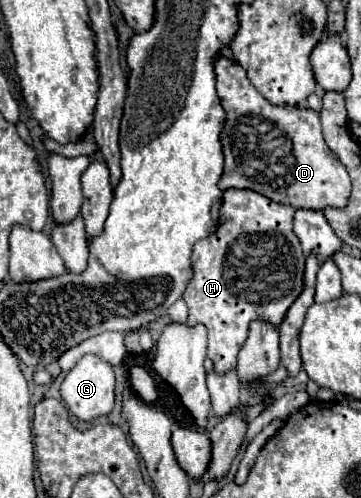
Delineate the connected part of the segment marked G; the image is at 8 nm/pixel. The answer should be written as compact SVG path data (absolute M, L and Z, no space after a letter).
M96 355L82 357L76 367L64 377L60 395L68 409L80 419L80 421L92 421L102 415L108 415L114 407L114 371L108 363L104 363Z

